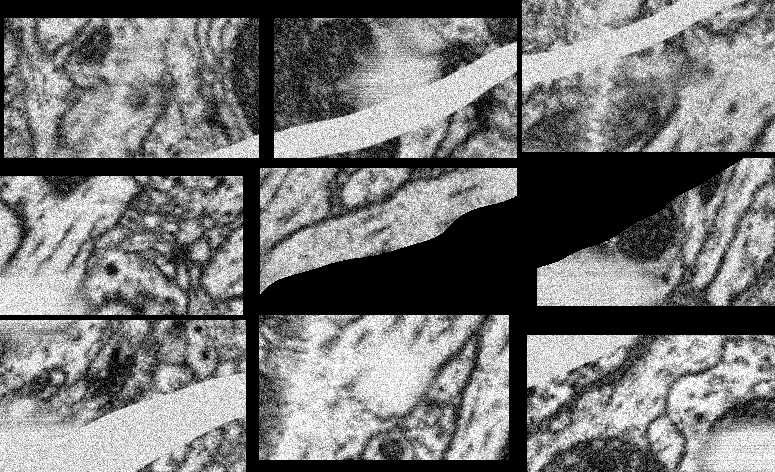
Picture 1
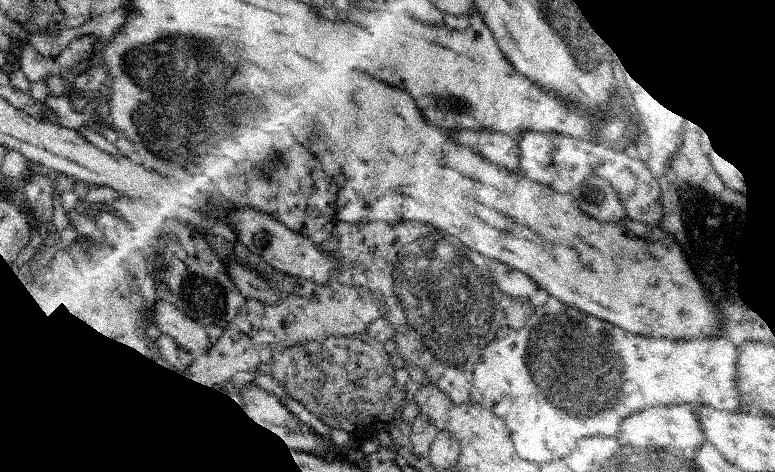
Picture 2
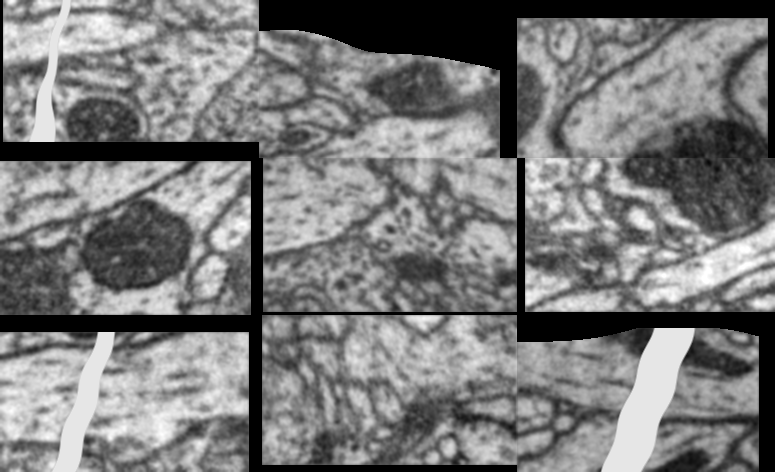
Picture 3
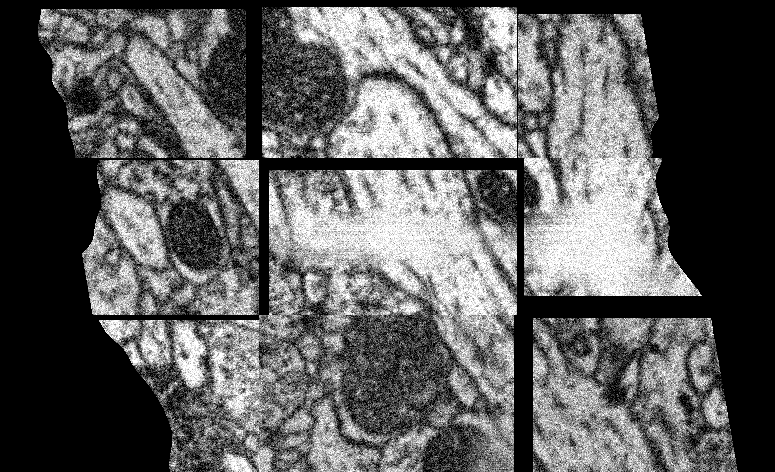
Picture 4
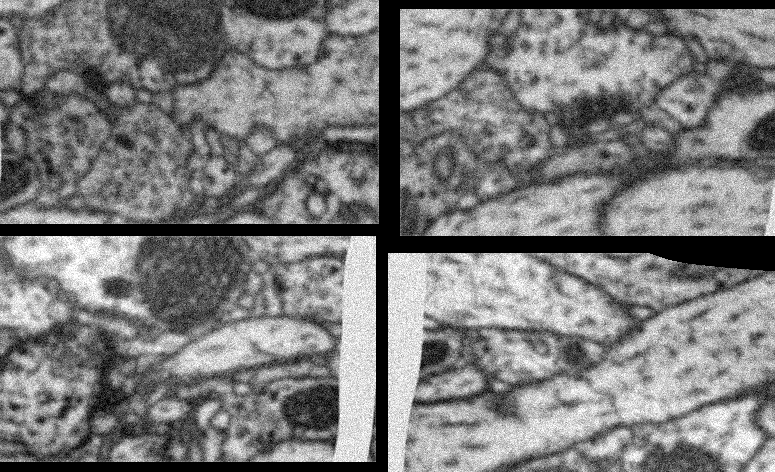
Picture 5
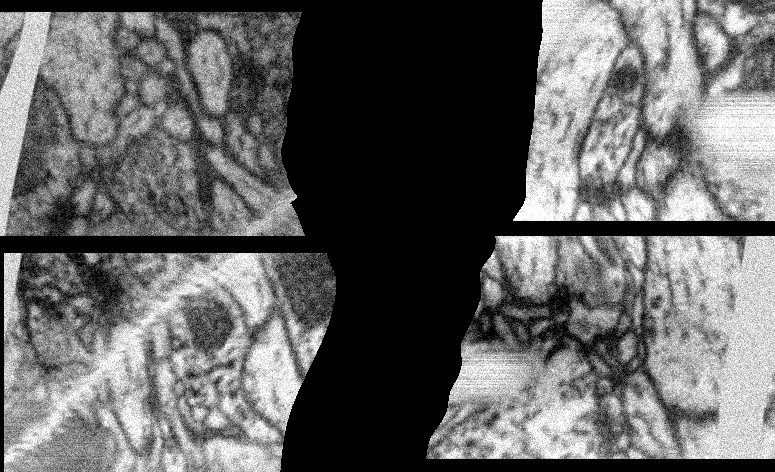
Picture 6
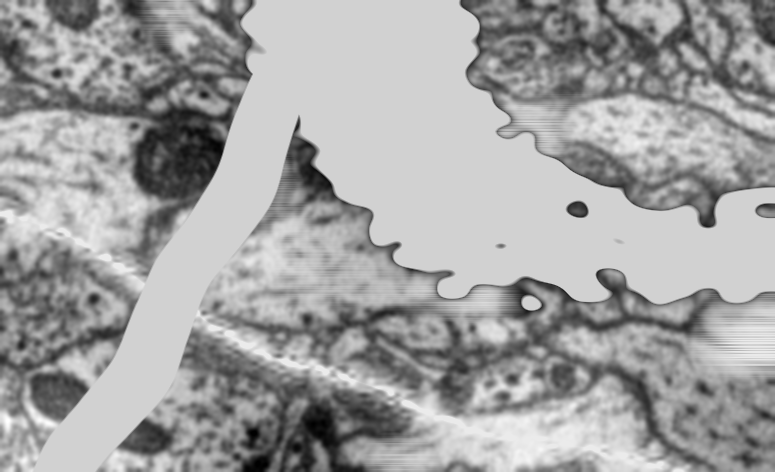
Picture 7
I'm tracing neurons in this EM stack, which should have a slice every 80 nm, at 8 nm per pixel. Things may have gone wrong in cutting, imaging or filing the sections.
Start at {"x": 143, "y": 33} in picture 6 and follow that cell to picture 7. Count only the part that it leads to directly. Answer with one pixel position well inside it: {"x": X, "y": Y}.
{"x": 705, "y": 90}

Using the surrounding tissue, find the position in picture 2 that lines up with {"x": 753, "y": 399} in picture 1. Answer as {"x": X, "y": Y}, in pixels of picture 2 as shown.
{"x": 536, "y": 373}

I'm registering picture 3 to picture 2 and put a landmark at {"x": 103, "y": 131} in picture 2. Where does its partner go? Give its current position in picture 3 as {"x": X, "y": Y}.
{"x": 678, "y": 244}

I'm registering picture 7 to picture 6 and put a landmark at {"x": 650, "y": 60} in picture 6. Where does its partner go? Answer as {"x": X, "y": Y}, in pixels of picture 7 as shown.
{"x": 577, "y": 359}

